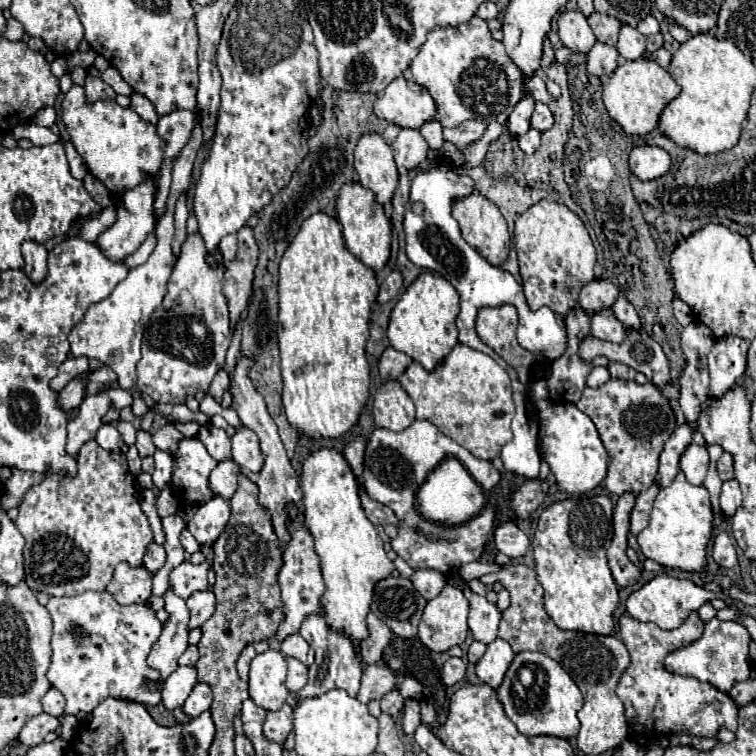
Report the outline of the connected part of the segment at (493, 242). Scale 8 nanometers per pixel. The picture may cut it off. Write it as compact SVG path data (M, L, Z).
M472 192L466 200L460 200L460 202L454 202L454 208L452 208L452 216L456 218L456 222L460 224L460 230L462 230L462 238L482 256L486 258L490 264L494 266L500 266L506 258L508 258L508 228L506 228L506 220L504 216L500 214L498 206L492 204L488 198L480 196L478 192Z

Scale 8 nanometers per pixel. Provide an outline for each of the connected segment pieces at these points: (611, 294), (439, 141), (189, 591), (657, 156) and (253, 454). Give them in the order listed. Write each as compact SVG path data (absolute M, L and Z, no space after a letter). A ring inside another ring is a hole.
M594 280L580 292L580 308L586 314L596 314L600 310L610 310L618 298L618 288L608 280Z
M438 120L426 122L426 124L420 128L420 134L422 134L422 138L428 142L428 146L430 146L432 150L440 150L440 148L442 148L444 138L442 138L442 126L438 124Z
M182 562L178 568L170 572L170 590L176 596L188 600L194 592L208 588L208 582L206 582L208 570L210 570L208 562L202 562L202 564Z
M636 146L630 152L630 170L640 180L654 180L666 174L670 168L670 156L658 146Z
M242 426L232 436L232 458L242 470L260 472L264 460L262 460L262 452L258 448L258 436L250 428Z

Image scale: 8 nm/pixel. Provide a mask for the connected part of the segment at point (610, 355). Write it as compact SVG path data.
M626 330L626 340L622 344L610 344L596 338L586 338L580 344L580 358L590 362L594 356L606 356L612 362L622 362L636 372L642 372L648 382L664 388L670 382L668 360L656 340L652 340L644 330Z

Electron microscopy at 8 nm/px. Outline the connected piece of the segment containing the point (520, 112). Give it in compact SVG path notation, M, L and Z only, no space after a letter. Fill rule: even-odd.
M526 88L524 90L524 98L516 104L516 108L512 110L512 114L508 118L508 130L510 130L510 134L514 138L528 132L530 116L532 116L532 106L534 106L534 98L532 98L532 92Z

